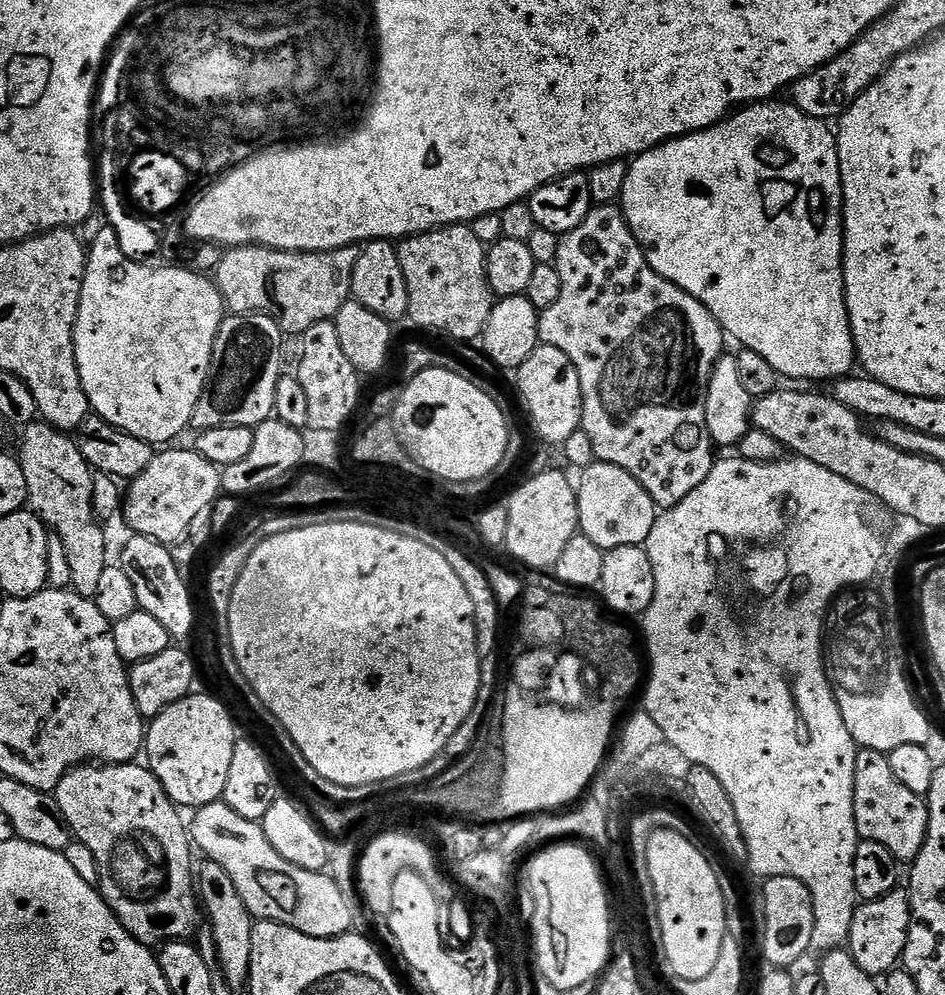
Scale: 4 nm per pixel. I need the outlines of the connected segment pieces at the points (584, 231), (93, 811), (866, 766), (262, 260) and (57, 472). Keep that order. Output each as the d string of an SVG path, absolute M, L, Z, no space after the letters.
M598 204L588 211L586 218L574 230L560 236L560 245L556 255L556 269L562 278L562 295L554 306L540 313L540 344L558 346L570 362L574 362L574 370L578 370L578 382L582 386L582 430L590 434L590 442L594 446L597 460L610 466L622 466L633 478L642 482L642 490L654 498L657 509L673 508L687 498L693 490L698 490L702 482L706 482L706 474L710 474L714 463L714 445L710 438L710 430L706 430L706 394L710 386L710 374L714 366L725 355L724 340L726 333L719 322L712 317L710 310L702 306L686 290L674 286L666 278L662 278L650 266L646 254L640 248L640 243L634 238L630 226L624 217L624 209L616 204Z
M92 762L81 764L60 779L54 795L71 835L80 840L82 846L90 846L97 859L100 871L98 891L124 929L131 932L135 940L149 946L163 946L171 940L188 940L197 931L196 923L202 920L194 883L194 864L192 868L194 844L186 820L180 817L181 809L172 803L152 769L140 762L103 766Z
M860 748L854 762L854 822L856 833L861 840L878 842L886 846L890 854L901 862L911 862L918 858L926 842L928 829L928 806L925 797L912 793L894 775L888 761L888 753Z
M247 243L227 249L218 262L214 279L222 294L225 309L232 314L259 314L271 316L280 326L280 331L289 337L299 337L314 322L336 317L338 310L351 297L354 266L358 266L360 248L339 248L329 252L287 252L281 248L264 248L260 244Z
M37 422L29 424L23 429L24 441L20 444L20 452L18 451L18 459L22 466L22 474L26 474L26 490L28 491L28 504L30 505L31 511L35 512L41 520L44 521L45 525L51 531L58 534L58 538L62 538L62 546L66 546L66 558L70 561L70 576L72 578L71 591L76 592L80 596L86 596L94 598L98 594L98 585L100 585L100 579L102 570L106 570L110 563L110 557L108 557L108 540L104 537L101 521L96 519L96 512L92 509L92 467L88 465L88 460L82 458L80 453L80 447L76 445L75 439L69 433L62 432L60 429L55 428L53 424L46 424L43 422Z

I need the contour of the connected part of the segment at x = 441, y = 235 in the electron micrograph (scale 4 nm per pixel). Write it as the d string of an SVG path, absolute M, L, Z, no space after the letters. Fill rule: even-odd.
M451 224L432 232L419 232L417 236L405 236L399 241L396 253L406 278L407 319L420 328L433 328L456 340L479 341L490 322L497 297L488 281L486 245L474 238L472 227Z

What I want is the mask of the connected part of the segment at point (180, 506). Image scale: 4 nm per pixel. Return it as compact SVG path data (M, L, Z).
M168 446L157 451L150 466L130 481L126 488L122 520L138 536L169 546L177 544L193 531L196 519L207 513L222 495L222 472L195 450Z

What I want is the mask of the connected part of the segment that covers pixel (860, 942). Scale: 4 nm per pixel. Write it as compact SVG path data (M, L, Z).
M897 890L886 894L881 900L861 903L854 914L847 951L852 953L854 962L858 962L858 966L862 966L868 976L883 978L901 963L911 921L912 911L907 891Z

